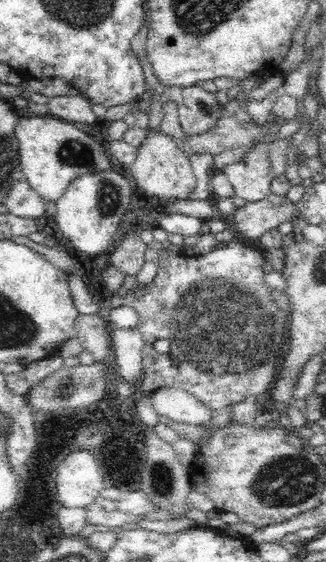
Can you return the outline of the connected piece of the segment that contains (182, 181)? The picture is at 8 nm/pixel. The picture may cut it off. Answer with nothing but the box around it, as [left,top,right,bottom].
[129,130,196,204]

